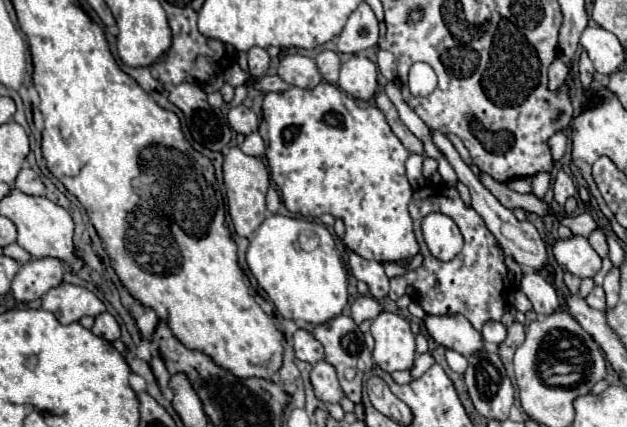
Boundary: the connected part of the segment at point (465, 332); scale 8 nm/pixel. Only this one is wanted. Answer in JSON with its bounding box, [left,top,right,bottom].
[424,315,484,357]

